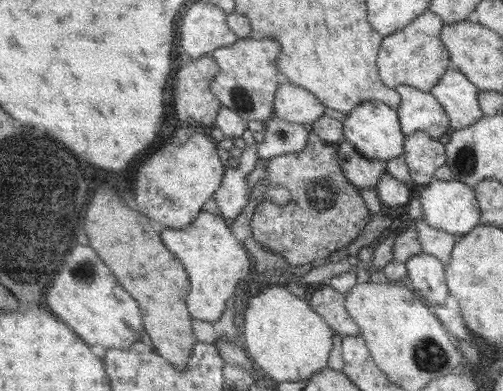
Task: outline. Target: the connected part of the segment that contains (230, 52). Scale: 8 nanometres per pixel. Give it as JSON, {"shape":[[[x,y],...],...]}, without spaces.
{"shape":[[[252,35],[248,38],[239,38],[237,43],[229,47],[217,48],[212,52],[216,64],[220,66],[220,73],[211,84],[211,91],[220,99],[220,103],[239,114],[243,120],[257,120],[265,122],[274,116],[274,98],[277,87],[277,63],[280,56],[279,44],[275,40]]]}

